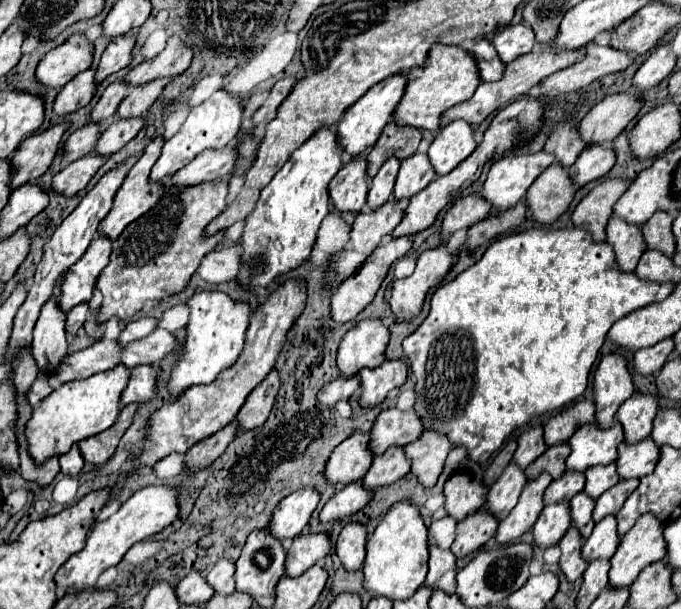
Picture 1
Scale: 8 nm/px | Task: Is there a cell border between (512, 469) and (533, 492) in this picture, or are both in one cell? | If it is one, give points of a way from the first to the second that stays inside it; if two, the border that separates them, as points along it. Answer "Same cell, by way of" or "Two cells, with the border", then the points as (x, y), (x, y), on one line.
Two cells, with the border (498, 521), (506, 518), (511, 513), (511, 510), (515, 508), (528, 480)

